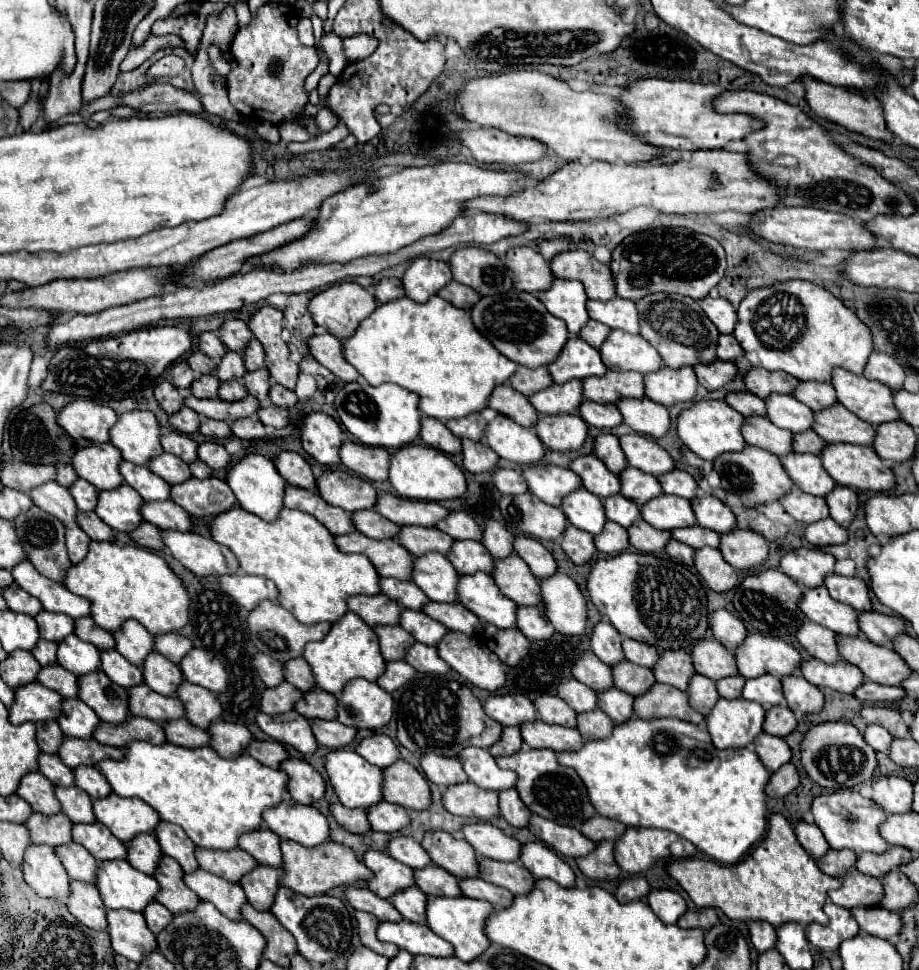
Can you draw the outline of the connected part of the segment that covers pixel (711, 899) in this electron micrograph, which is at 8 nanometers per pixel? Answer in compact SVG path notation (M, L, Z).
M779 813L771 815L767 837L741 863L727 867L703 859L671 861L667 873L677 879L699 909L713 907L721 909L733 921L767 921L773 927L781 927L789 921L801 925L827 925L827 915L823 913L823 905L829 901L827 893L843 885L817 867L799 845L791 823Z

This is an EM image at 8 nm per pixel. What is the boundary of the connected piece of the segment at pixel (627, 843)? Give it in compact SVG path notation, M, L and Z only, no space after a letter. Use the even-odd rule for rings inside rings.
M629 827L627 833L615 843L615 859L625 873L637 875L651 869L657 861L669 859L669 845L675 841L683 845L685 859L695 855L695 845L673 831Z

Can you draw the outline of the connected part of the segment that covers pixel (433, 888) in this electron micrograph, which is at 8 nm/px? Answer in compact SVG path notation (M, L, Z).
M429 865L427 869L415 869L415 881L417 881L417 887L427 897L461 897L463 895L459 889L459 879L435 865Z

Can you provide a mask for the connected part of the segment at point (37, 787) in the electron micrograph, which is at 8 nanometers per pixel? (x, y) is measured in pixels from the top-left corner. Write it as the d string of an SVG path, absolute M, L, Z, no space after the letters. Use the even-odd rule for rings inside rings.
M27 773L21 779L17 795L23 797L37 813L55 815L61 811L59 799L55 795L55 785L41 773Z

